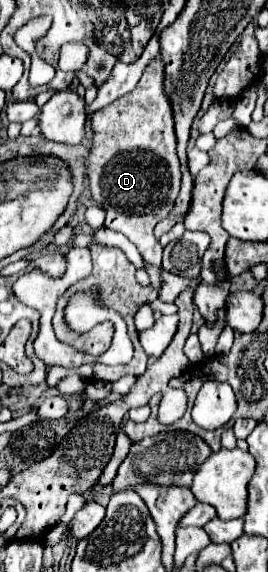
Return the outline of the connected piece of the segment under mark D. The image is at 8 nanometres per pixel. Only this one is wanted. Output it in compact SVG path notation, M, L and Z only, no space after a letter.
M152 60L138 86L98 110L92 118L94 146L88 158L88 180L92 198L106 210L104 226L122 232L142 254L142 258L160 266L162 246L154 236L154 226L164 220L180 192L180 162L176 156L176 138L172 110L162 92L162 60Z

